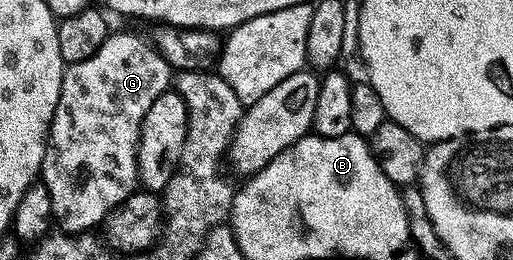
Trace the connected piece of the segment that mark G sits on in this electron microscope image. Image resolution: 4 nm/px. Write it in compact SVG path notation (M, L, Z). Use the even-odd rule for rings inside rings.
M119 32L111 34L107 41L100 46L92 57L85 58L84 61L70 65L64 71L63 85L61 86L61 102L57 106L57 114L51 123L51 138L47 142L47 153L45 154L45 162L43 163L43 175L41 182L49 190L49 194L53 198L53 220L57 225L60 224L62 231L67 234L87 234L95 227L102 225L112 212L116 212L126 200L130 200L140 187L139 183L139 143L141 142L141 126L145 122L145 114L149 114L153 102L157 102L157 98L161 98L161 94L165 94L173 84L173 69L169 62L165 62L165 58L159 53L158 48L150 39L142 40L139 36L134 36L131 32Z

